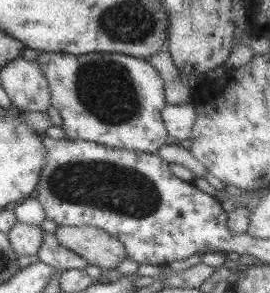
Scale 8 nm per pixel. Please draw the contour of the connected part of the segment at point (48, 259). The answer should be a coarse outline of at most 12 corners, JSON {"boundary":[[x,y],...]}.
{"boundary":[[42,231],[36,257],[58,272],[84,270],[88,262]]}

